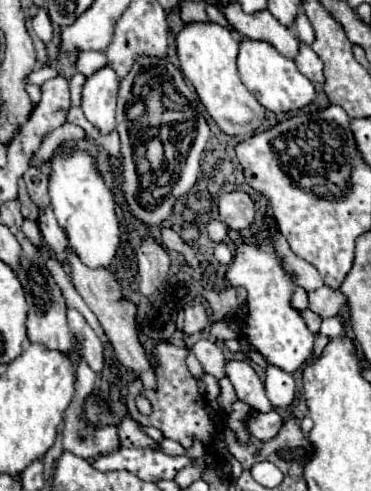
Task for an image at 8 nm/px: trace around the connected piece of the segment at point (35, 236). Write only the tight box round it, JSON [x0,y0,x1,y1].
[22,219,42,246]

